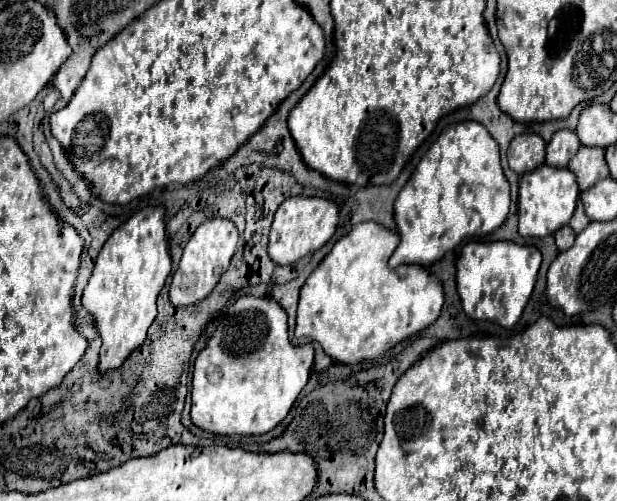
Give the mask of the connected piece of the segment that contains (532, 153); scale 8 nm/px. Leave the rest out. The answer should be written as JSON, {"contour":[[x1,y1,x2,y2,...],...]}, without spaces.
{"contour":[[518,135,508,147,508,165,514,173,528,173,544,163,546,143,540,135]]}

